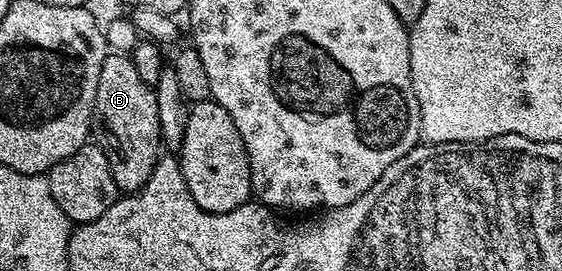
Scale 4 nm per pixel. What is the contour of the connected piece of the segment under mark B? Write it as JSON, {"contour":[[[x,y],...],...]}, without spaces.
{"contour":[[[108,54],[101,66],[93,113],[93,140],[105,158],[109,158],[109,170],[113,170],[113,182],[117,182],[120,193],[134,194],[146,186],[161,155],[157,98],[154,87],[141,82],[130,55]]]}

